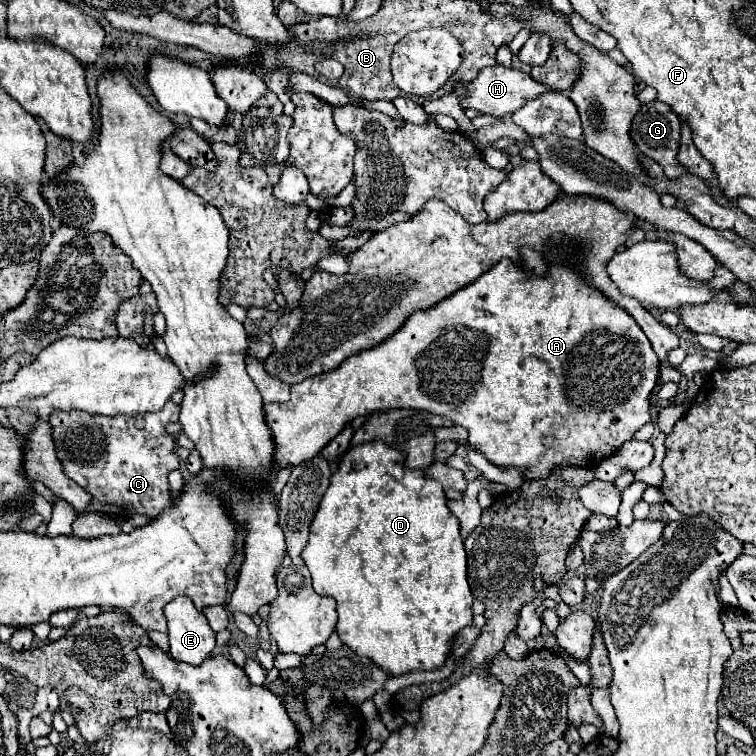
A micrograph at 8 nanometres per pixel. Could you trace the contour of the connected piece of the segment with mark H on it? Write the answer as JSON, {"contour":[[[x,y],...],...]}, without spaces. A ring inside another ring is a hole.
{"contour":[[[502,65],[484,67],[474,81],[454,83],[454,95],[460,99],[460,105],[464,109],[476,109],[478,113],[488,113],[498,117],[518,111],[520,107],[524,107],[528,99],[532,99],[534,95],[540,95],[542,91],[548,91],[548,87],[536,83],[528,73],[514,67],[502,67]]]}

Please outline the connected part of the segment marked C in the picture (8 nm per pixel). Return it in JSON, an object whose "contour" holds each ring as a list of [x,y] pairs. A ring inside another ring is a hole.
{"contour":[[[168,401],[160,411],[146,415],[86,415],[82,411],[70,411],[70,415],[54,415],[50,419],[52,439],[56,443],[56,455],[64,465],[64,471],[80,487],[92,493],[94,501],[88,511],[132,517],[136,513],[156,519],[170,507],[168,473],[180,469],[176,455],[176,441],[172,435],[164,435],[168,421],[178,421],[180,407]]]}

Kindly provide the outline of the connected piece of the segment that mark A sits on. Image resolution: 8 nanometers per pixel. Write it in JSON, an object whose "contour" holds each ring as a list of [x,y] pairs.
{"contour":[[[554,235],[554,237],[550,238],[550,245],[556,247],[556,249],[558,247],[563,249],[563,261],[554,264],[552,261],[546,260],[549,268],[546,277],[536,277],[532,273],[516,269],[514,263],[510,263],[508,259],[502,259],[502,263],[496,263],[490,271],[480,275],[476,281],[472,281],[472,283],[464,285],[462,289],[454,291],[452,295],[444,297],[434,307],[412,313],[406,319],[406,323],[394,335],[390,335],[388,339],[384,339],[376,347],[360,351],[360,353],[348,357],[334,371],[322,373],[318,377],[310,377],[310,379],[304,379],[302,383],[292,385],[290,387],[292,389],[292,399],[288,403],[266,403],[264,405],[266,421],[268,421],[270,429],[272,429],[274,443],[278,443],[276,465],[284,465],[284,463],[298,465],[298,463],[302,463],[306,459],[312,459],[314,455],[318,455],[322,451],[322,447],[330,439],[334,439],[358,415],[368,415],[368,413],[378,411],[378,409],[402,409],[402,407],[422,409],[422,411],[446,417],[454,425],[464,427],[468,431],[468,443],[472,447],[476,447],[478,453],[482,453],[496,467],[502,467],[502,469],[516,467],[516,469],[520,469],[526,481],[530,481],[530,479],[546,479],[560,467],[590,467],[590,469],[594,469],[602,459],[614,455],[624,441],[632,439],[632,435],[644,423],[650,421],[648,397],[650,397],[652,389],[658,383],[660,361],[654,355],[654,351],[650,347],[650,341],[646,339],[646,335],[642,333],[638,323],[634,323],[634,319],[626,311],[622,311],[618,305],[610,303],[604,295],[598,295],[598,291],[594,291],[592,287],[586,287],[586,283],[582,283],[582,279],[578,279],[578,273],[574,271],[572,265],[572,257],[574,257],[576,251],[568,236]]]}

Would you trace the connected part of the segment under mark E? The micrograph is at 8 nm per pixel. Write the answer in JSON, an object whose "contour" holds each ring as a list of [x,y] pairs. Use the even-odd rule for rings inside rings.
{"contour":[[[190,597],[172,599],[164,607],[164,617],[168,621],[170,653],[174,659],[200,665],[216,647],[214,631]]]}

